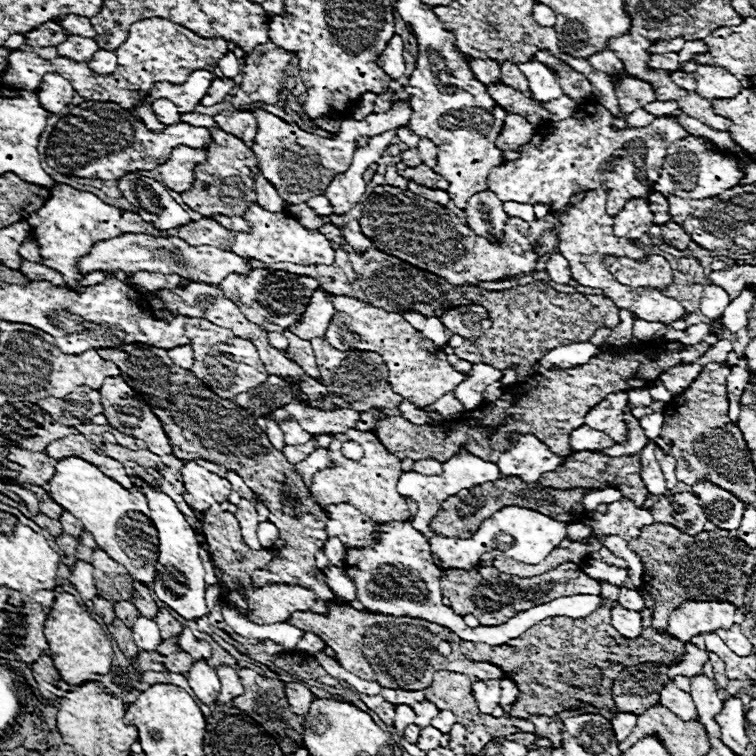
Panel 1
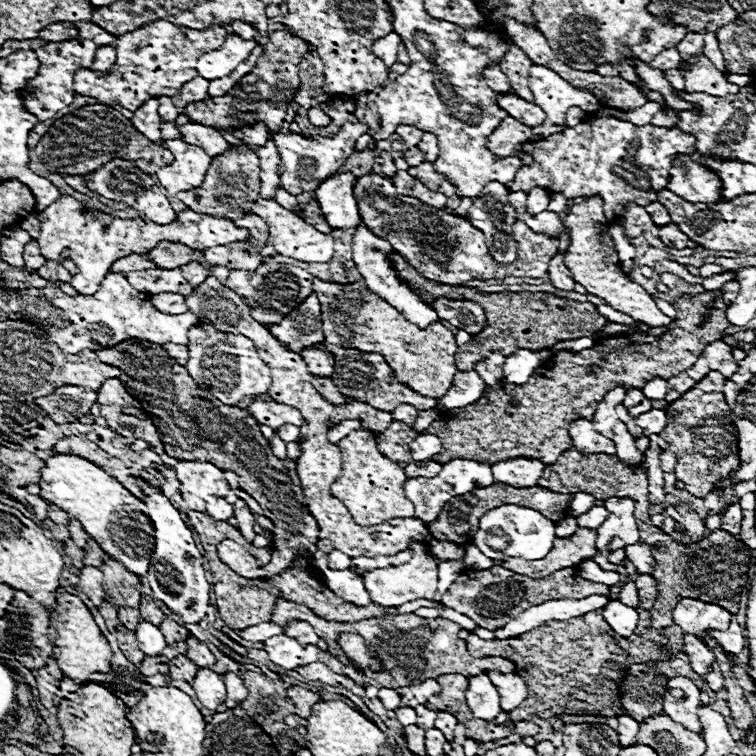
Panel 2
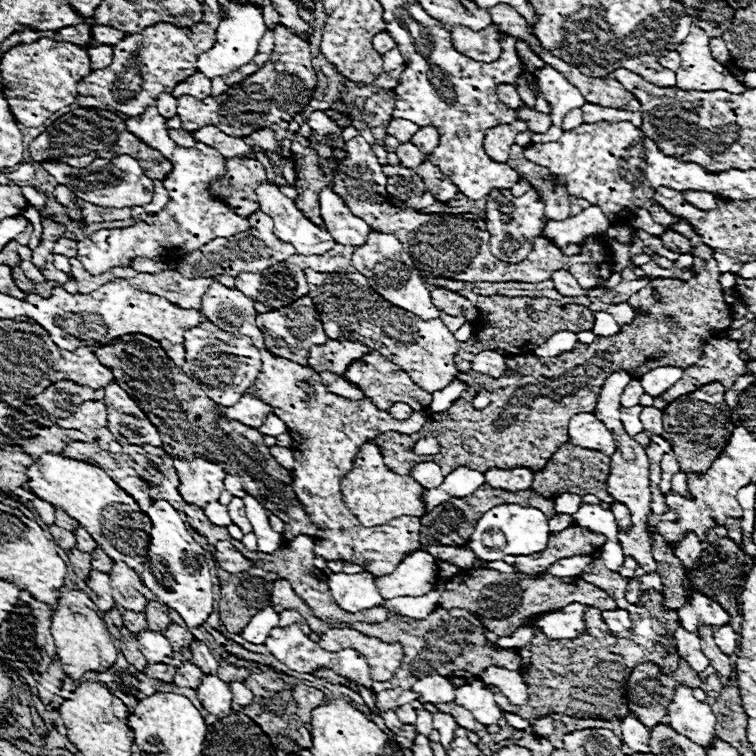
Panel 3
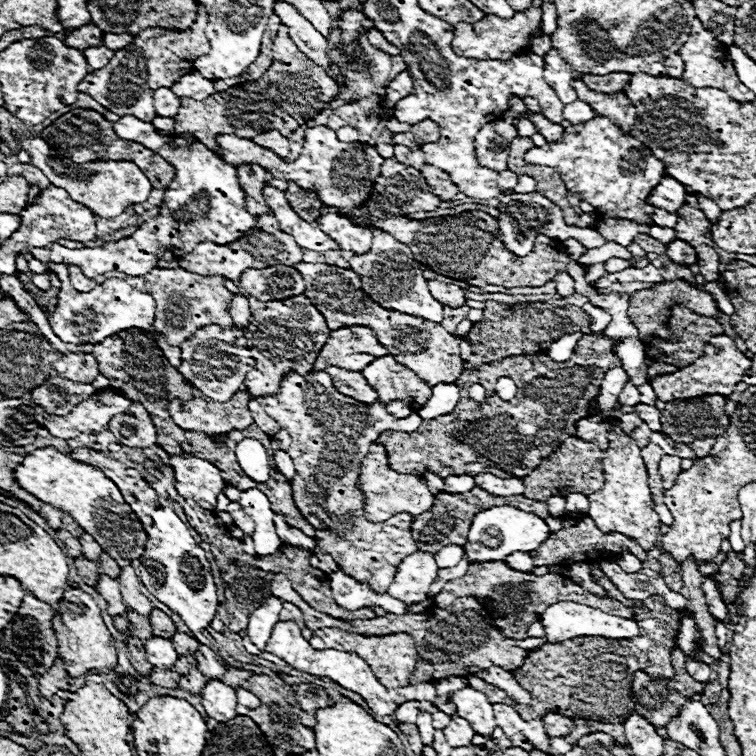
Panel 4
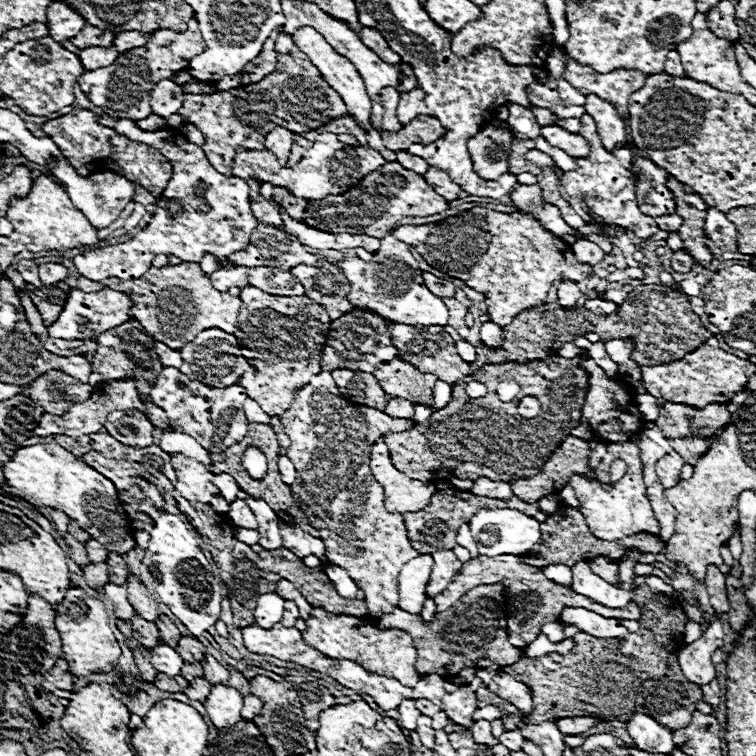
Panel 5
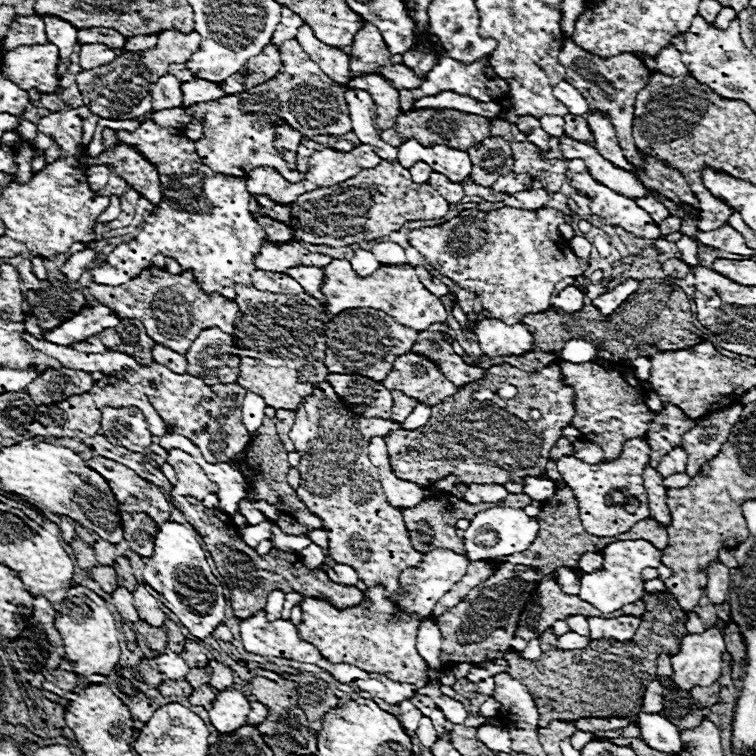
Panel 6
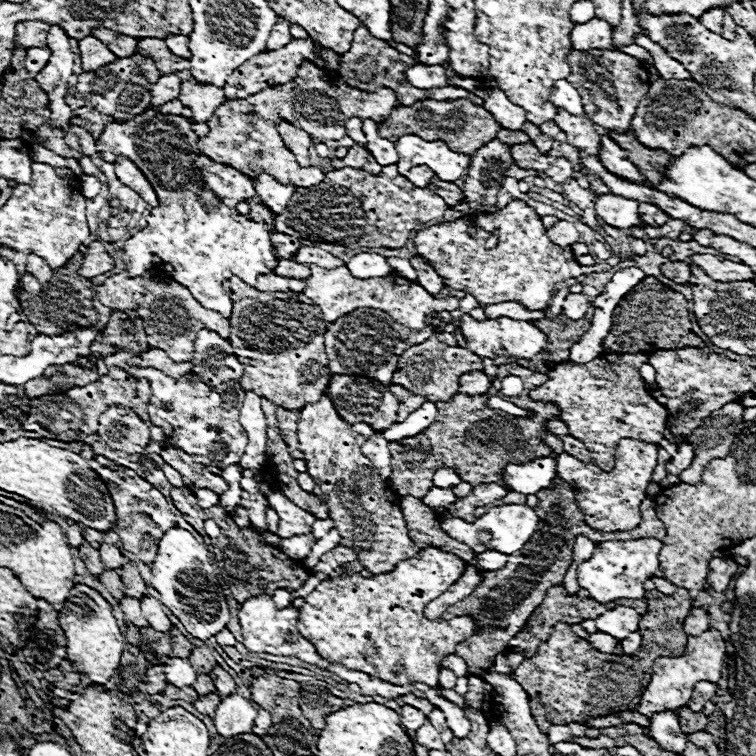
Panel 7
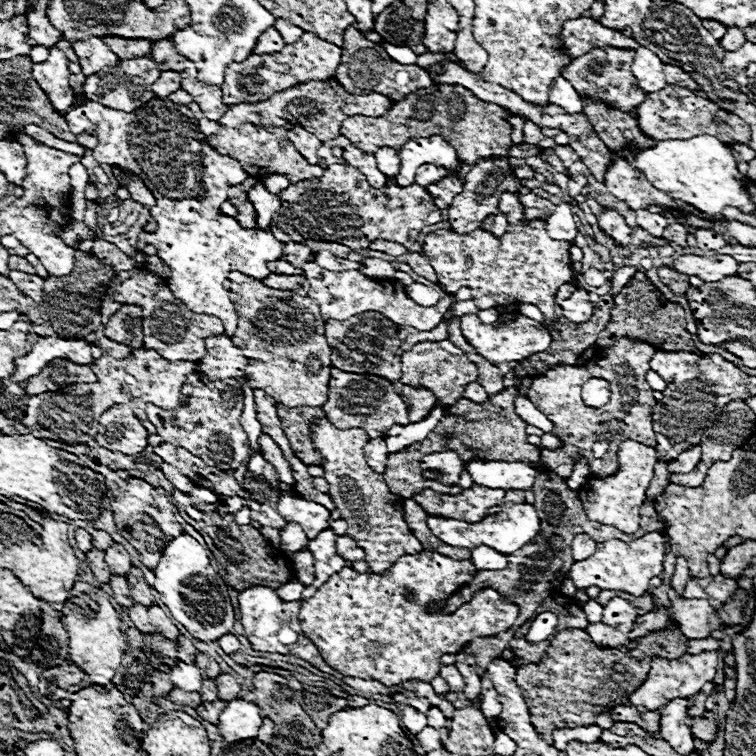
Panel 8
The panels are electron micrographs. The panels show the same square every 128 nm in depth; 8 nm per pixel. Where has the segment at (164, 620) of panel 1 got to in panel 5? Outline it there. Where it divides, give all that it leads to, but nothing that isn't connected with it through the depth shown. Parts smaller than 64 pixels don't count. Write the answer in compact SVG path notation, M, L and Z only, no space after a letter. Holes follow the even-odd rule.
M182 636L182 638L178 640L176 652L184 658L184 662L202 662L202 658L204 658L204 654L206 654L206 648L204 648L196 638Z

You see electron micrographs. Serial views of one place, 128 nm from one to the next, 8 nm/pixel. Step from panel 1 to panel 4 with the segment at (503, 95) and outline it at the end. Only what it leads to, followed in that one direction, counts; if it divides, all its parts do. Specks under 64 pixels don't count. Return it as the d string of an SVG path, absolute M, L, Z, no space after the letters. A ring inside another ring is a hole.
M508 109L503 119L507 118L528 118L528 120L532 120L532 124L536 126L536 132L540 132L548 142L556 142L556 138L560 138L560 134L564 132L564 128L560 126L560 124L554 124L554 122L550 122L544 114L534 114L534 112L524 112L524 114L516 114L514 111Z

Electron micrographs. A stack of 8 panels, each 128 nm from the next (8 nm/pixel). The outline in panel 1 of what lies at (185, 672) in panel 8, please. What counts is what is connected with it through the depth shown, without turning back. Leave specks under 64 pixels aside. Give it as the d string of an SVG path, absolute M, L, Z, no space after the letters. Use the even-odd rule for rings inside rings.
M140 616L134 622L134 626L132 626L132 638L134 638L134 644L140 650L146 650L146 652L156 650L156 646L162 642L162 636L160 636L160 630L158 630L156 622L150 620L150 618L144 618L144 616Z

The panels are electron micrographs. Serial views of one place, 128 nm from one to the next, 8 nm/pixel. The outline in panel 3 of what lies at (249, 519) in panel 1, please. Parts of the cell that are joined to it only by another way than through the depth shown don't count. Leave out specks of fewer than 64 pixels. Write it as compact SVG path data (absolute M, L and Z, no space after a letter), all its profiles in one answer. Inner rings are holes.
M232 498L232 502L228 504L228 510L230 510L230 516L232 516L232 522L244 532L244 534L250 534L252 532L252 524L248 522L246 518L246 510L244 510L244 502L240 498Z

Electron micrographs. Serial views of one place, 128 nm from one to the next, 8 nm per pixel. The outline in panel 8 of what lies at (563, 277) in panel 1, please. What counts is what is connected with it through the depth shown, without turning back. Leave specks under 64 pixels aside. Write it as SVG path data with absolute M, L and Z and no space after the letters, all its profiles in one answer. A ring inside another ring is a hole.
M578 288L570 298L564 300L564 316L570 322L576 322L576 324L588 322L592 316L592 310L594 310L594 304L588 300L588 292L582 288Z

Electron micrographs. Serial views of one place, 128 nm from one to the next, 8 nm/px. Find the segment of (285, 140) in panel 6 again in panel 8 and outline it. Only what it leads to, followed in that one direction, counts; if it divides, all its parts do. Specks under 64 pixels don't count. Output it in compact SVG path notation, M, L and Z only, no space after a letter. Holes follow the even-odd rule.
M294 126L294 128L286 130L286 136L288 136L288 140L294 144L294 148L296 148L304 158L308 158L308 162L318 164L316 150L318 150L318 146L320 146L322 142L320 142L316 136L312 136L310 132L306 132L302 126Z

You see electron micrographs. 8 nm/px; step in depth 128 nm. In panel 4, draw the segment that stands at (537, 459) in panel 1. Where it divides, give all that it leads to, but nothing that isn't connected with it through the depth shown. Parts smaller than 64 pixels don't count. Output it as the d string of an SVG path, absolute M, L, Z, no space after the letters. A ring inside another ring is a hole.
M490 472L478 474L476 476L476 484L480 488L484 488L486 492L494 494L494 496L512 496L512 494L524 494L524 480L522 478L498 478Z

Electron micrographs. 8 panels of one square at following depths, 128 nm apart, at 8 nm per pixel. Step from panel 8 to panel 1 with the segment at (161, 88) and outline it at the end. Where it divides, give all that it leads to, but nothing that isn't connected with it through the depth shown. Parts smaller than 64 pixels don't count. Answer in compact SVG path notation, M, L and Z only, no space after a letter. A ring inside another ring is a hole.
M160 98L160 100L152 102L152 110L154 110L154 116L166 126L172 126L172 122L180 122L178 108L172 102L168 102L166 98Z

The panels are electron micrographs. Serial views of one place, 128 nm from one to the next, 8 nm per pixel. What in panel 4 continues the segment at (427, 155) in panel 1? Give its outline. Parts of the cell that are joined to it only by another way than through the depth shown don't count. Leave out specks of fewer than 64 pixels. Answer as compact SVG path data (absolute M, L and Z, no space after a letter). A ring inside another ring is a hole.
M424 120L424 122L420 122L420 124L412 126L410 132L396 134L396 136L394 136L394 144L402 144L402 146L408 146L408 148L422 148L424 144L436 142L438 138L440 138L440 132L438 132L436 122Z

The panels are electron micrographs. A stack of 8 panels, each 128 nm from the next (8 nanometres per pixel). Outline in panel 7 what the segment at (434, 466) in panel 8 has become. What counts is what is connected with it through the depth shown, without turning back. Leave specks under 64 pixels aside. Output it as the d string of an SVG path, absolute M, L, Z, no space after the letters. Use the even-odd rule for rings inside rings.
M438 468L434 474L434 486L438 486L438 488L452 488L460 482L462 482L460 476L452 468Z

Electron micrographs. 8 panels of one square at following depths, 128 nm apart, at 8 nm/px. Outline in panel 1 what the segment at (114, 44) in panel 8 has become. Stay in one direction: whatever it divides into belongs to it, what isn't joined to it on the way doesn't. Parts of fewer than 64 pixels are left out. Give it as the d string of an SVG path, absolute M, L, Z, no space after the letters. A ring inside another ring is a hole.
M44 22L42 26L38 26L36 30L26 34L26 44L32 48L46 48L46 46L58 46L60 42L64 42L68 34L64 32L64 28L56 22Z

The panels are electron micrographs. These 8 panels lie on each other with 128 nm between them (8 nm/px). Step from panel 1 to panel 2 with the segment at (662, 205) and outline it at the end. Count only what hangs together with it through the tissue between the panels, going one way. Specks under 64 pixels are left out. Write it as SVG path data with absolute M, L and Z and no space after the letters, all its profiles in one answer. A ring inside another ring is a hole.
M652 202L652 204L648 204L648 206L646 206L646 210L650 212L652 220L654 220L658 226L664 226L664 224L672 222L672 220L670 220L670 216L668 216L668 212L666 212L666 208L664 208L660 202Z

